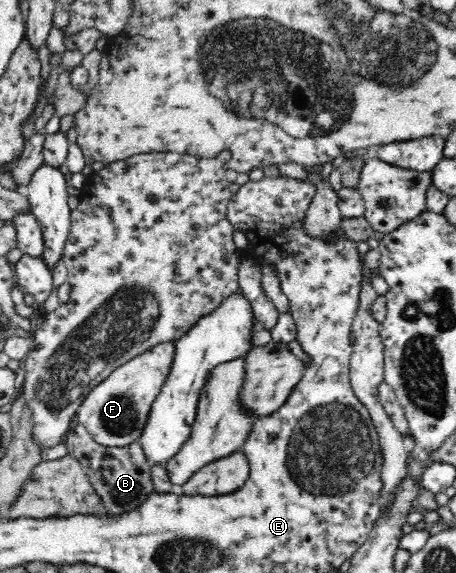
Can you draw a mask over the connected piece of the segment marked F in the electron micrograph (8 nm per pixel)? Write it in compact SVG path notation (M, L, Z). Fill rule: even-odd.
M165 341L119 365L83 399L75 422L82 424L100 445L124 447L138 441L153 401L170 373L174 353L175 342Z

